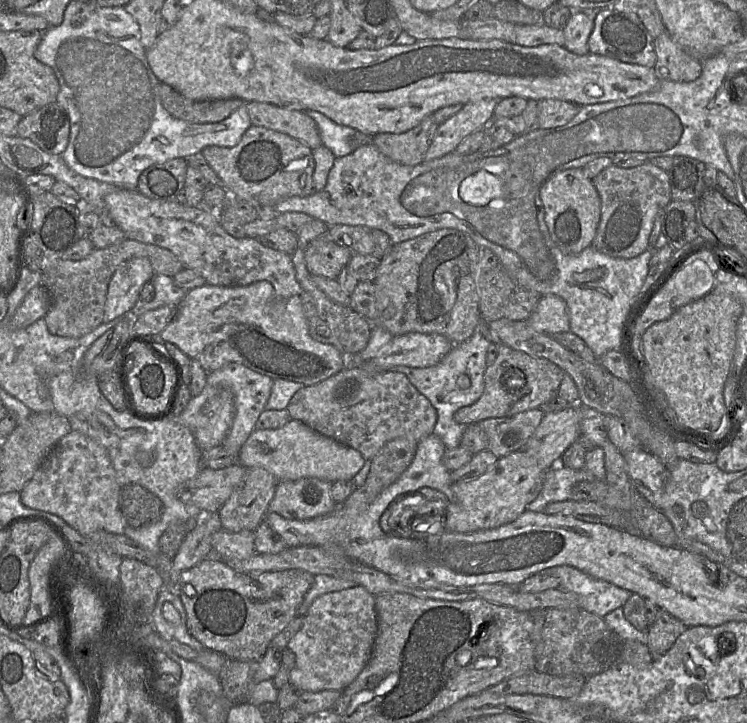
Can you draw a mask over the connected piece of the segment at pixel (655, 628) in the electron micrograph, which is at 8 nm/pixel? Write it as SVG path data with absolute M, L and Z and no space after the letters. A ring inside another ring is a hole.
M660 609L652 625L648 627L647 647L653 658L664 655L675 643L687 626L680 620Z

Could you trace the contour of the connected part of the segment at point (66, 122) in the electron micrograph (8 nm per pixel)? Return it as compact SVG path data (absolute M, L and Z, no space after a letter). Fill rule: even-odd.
M57 102L43 106L22 117L17 136L28 138L51 155L62 155L70 137L70 119Z

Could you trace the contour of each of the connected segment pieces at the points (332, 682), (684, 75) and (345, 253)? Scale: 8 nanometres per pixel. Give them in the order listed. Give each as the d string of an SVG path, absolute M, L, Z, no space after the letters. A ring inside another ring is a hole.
M357 585L319 596L305 615L303 626L288 643L289 650L295 655L295 666L290 671L289 682L301 691L342 691L357 678L369 661L377 625L375 596L366 588Z
M667 31L654 39L654 50L656 53L656 63L653 69L660 81L691 82L700 76L702 62L689 55L687 51L674 41Z
M324 234L314 239L304 250L304 260L311 275L336 279L354 254Z

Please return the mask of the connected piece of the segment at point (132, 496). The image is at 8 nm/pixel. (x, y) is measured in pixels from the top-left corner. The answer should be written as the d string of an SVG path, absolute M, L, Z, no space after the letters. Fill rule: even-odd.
M128 483L121 486L119 504L127 524L141 528L156 523L162 517L162 501L143 486Z

